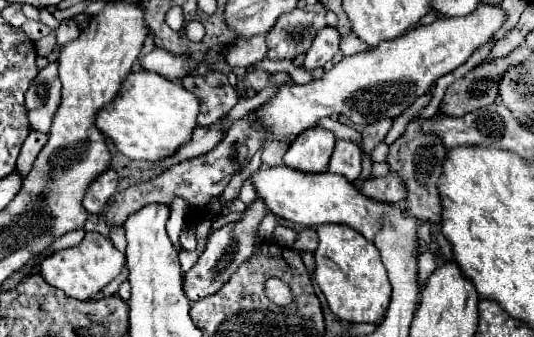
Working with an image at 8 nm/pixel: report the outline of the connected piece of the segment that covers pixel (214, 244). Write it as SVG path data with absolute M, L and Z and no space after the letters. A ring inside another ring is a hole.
M257 199L251 207L247 207L241 221L229 223L209 235L205 251L199 255L197 263L183 277L183 291L187 293L189 301L195 303L195 301L201 301L203 297L215 295L217 289L221 289L225 285L225 281L229 281L229 277L237 271L237 267L251 257L251 253L255 251L255 243L257 243L257 237L255 237L257 227L259 227L261 219L265 217L265 213L267 213L267 209L265 209L263 201Z

